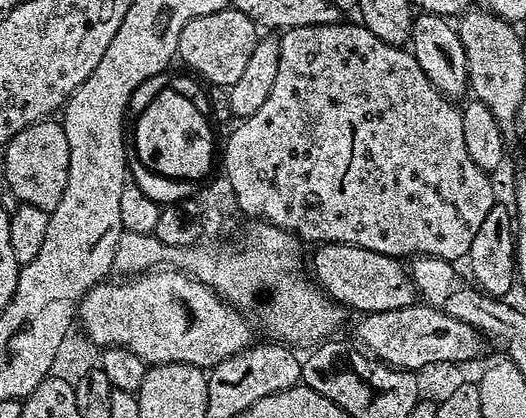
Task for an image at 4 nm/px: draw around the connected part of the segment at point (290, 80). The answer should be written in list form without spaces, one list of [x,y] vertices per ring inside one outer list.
[[[348,20],[332,22],[331,24],[315,24],[314,26],[300,26],[299,28],[291,28],[284,31],[279,38],[281,47],[279,48],[279,72],[275,76],[275,84],[271,87],[271,96],[269,102],[263,104],[263,108],[259,108],[259,112],[255,112],[255,116],[246,118],[236,123],[237,127],[229,134],[229,139],[225,142],[225,170],[223,177],[231,182],[237,197],[237,209],[250,214],[250,219],[260,220],[269,223],[271,226],[278,226],[280,230],[287,230],[291,234],[296,234],[298,239],[304,240],[306,243],[312,244],[328,244],[330,242],[340,242],[342,246],[358,246],[359,248],[367,248],[371,252],[379,252],[380,254],[390,254],[395,259],[404,259],[404,254],[408,256],[435,256],[442,258],[448,262],[456,263],[457,258],[464,259],[471,248],[471,240],[475,240],[475,232],[479,232],[479,227],[483,225],[483,220],[487,216],[487,212],[491,212],[491,208],[495,205],[493,198],[493,182],[488,173],[479,168],[479,164],[475,164],[475,160],[471,160],[471,156],[467,153],[467,143],[463,141],[463,120],[461,119],[461,110],[458,109],[450,99],[445,98],[435,88],[435,84],[431,84],[431,80],[427,80],[427,76],[423,72],[423,68],[419,68],[419,64],[415,60],[415,56],[408,50],[399,46],[392,46],[383,40],[379,40],[379,36],[375,36],[366,26],[354,24],[352,26]]]

